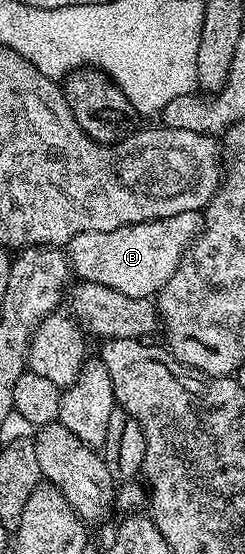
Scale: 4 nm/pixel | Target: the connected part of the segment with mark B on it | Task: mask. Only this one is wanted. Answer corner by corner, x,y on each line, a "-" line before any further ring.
191,210
190,212
178,212
178,216
155,218
153,222
139,222
122,228
114,228
110,232
82,232
71,238
66,244
68,264
71,273
77,279
94,284
106,284
106,288
126,292
126,296
152,298
164,287
166,280
174,276
182,256
188,251
188,245
196,239
201,229
201,211

